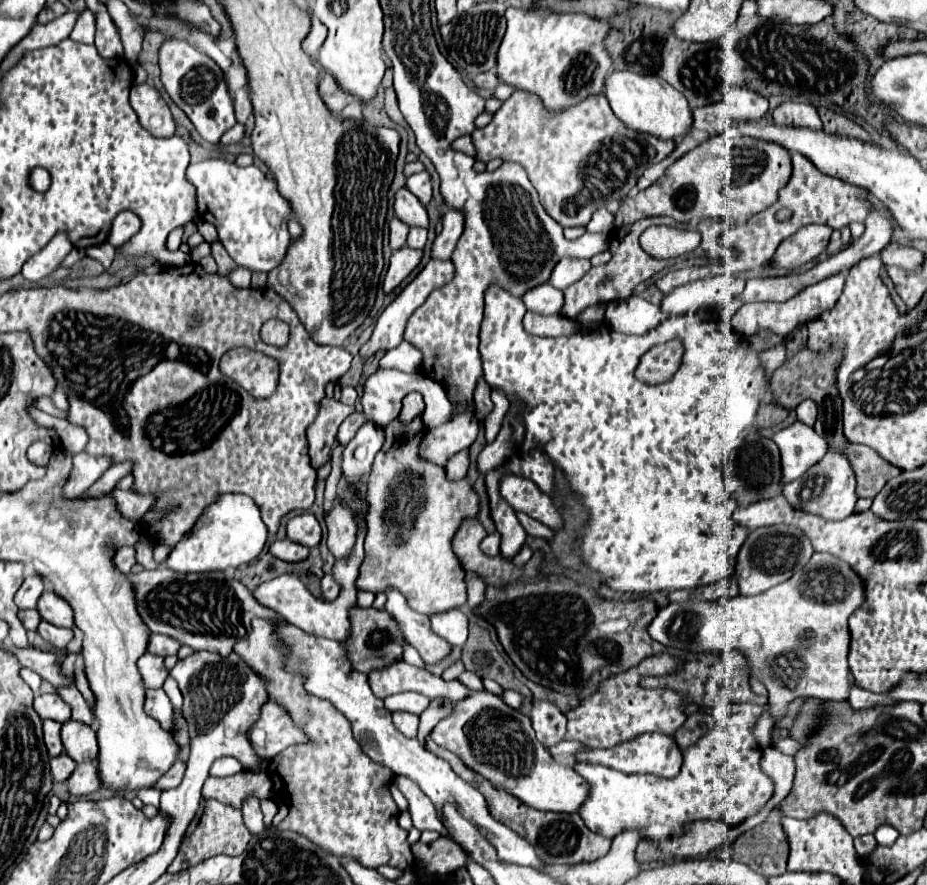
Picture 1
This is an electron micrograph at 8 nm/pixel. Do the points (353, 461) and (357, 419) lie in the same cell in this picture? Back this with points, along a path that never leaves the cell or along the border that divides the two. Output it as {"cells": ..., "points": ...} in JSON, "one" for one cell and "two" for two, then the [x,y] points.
{"cells":"two","points":[[343,446],[350,443],[356,436],[356,433],[371,420]]}

